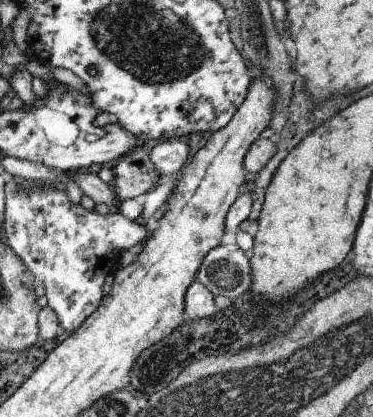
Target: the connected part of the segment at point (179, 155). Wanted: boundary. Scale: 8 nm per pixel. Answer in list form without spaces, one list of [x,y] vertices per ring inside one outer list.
[[[165,139],[149,150],[149,160],[157,168],[159,177],[166,173],[176,173],[185,164],[189,154],[186,139]]]

